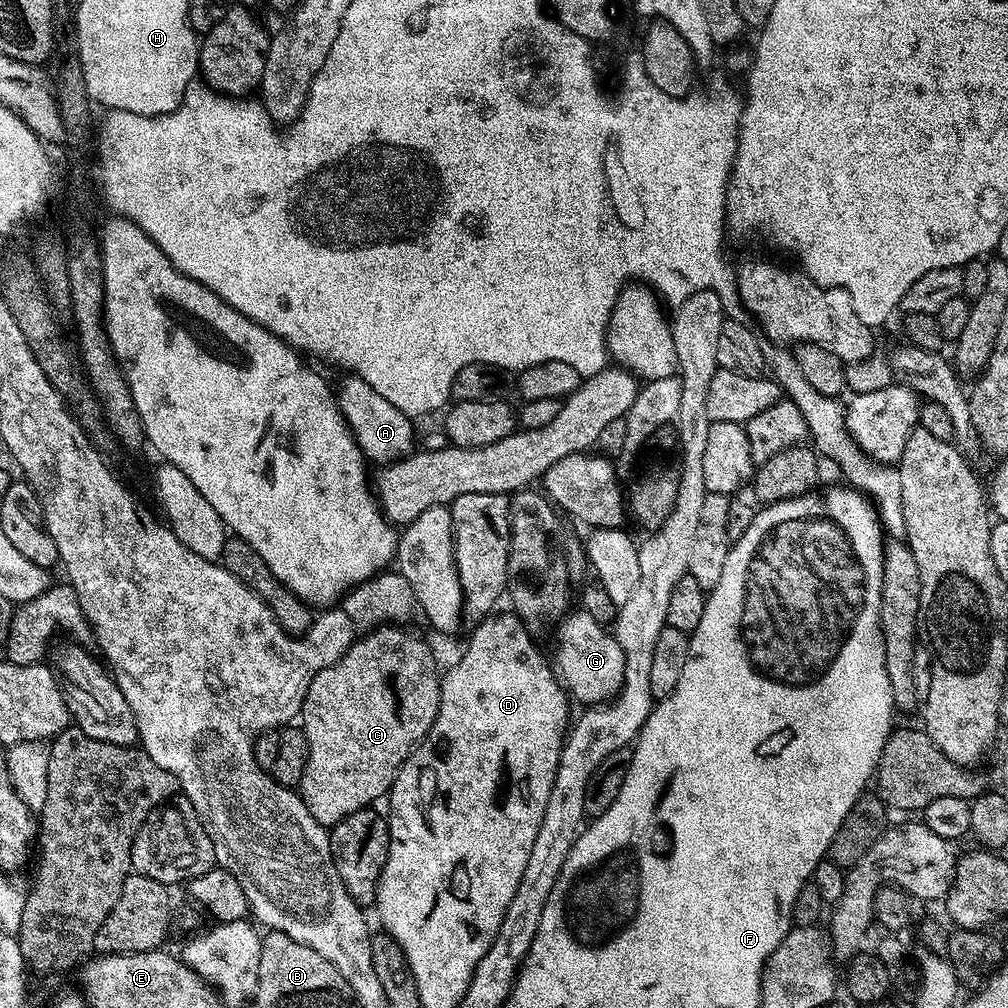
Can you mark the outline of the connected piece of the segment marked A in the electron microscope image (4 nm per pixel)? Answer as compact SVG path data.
M349 375L347 379L348 381L338 388L340 409L365 457L369 461L377 460L377 465L387 466L412 455L418 444L418 434L416 438L416 428L412 425L415 424L413 417L398 410L394 402L386 402L386 398L382 398L382 394L378 394L378 390L370 386L370 382L354 375Z

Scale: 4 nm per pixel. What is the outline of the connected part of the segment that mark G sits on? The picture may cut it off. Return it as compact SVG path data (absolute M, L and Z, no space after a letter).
M572 610L560 621L554 632L555 636L554 668L565 689L570 693L571 699L573 701L581 700L581 705L584 706L600 706L611 701L624 684L624 655L622 646L618 646L615 635L605 625L594 622L594 618L590 618L590 614L586 614L582 610Z

